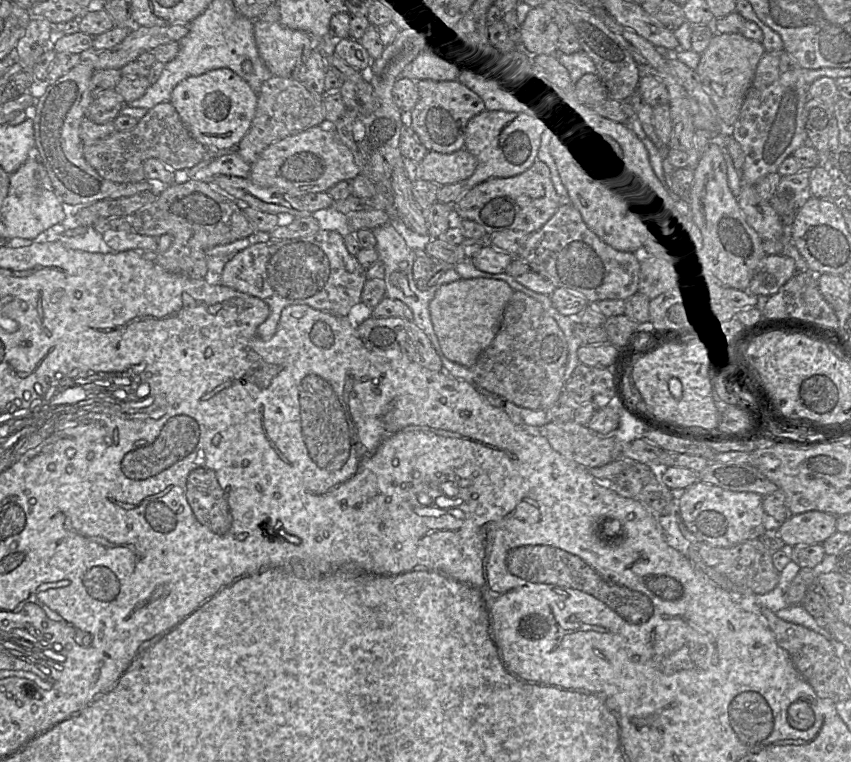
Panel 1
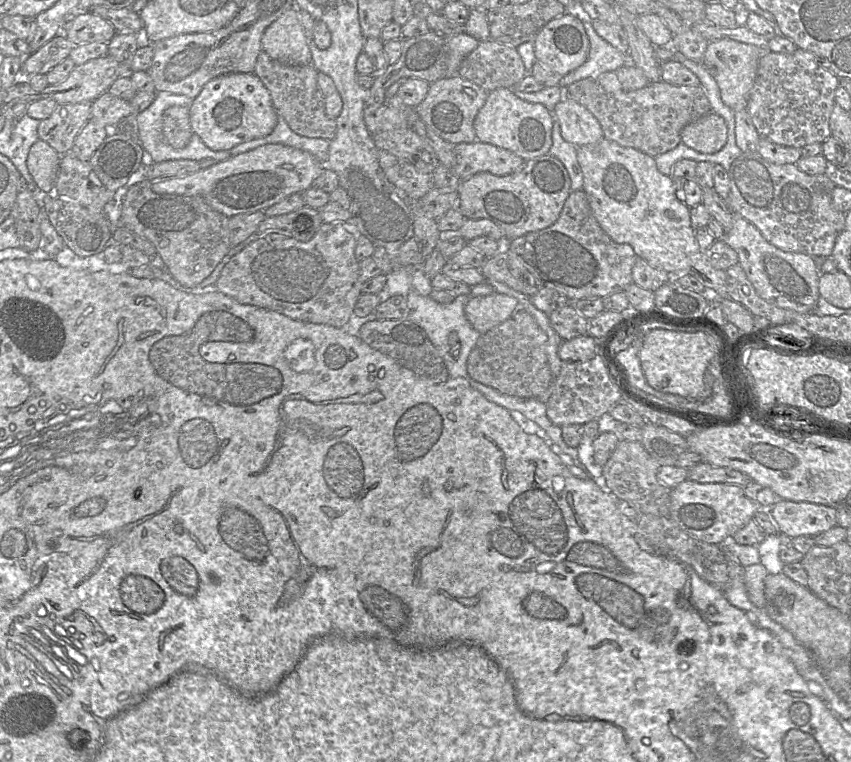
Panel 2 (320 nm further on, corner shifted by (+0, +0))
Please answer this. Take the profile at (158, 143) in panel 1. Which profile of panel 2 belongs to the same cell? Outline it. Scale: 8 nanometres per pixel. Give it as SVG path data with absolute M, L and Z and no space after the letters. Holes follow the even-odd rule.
M176 105L166 109L163 113L162 132L167 144L175 149L184 148L194 133L189 107Z

